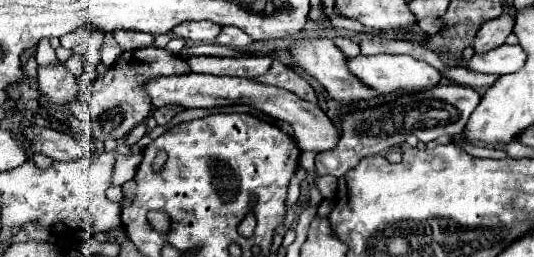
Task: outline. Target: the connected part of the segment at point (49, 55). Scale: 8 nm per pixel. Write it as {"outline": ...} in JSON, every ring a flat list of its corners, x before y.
{"outline":[[41,39,39,45,37,45,37,53,35,53,35,59,37,59,37,65,55,65,57,63,57,57,55,57,55,49,49,45,47,39]]}

